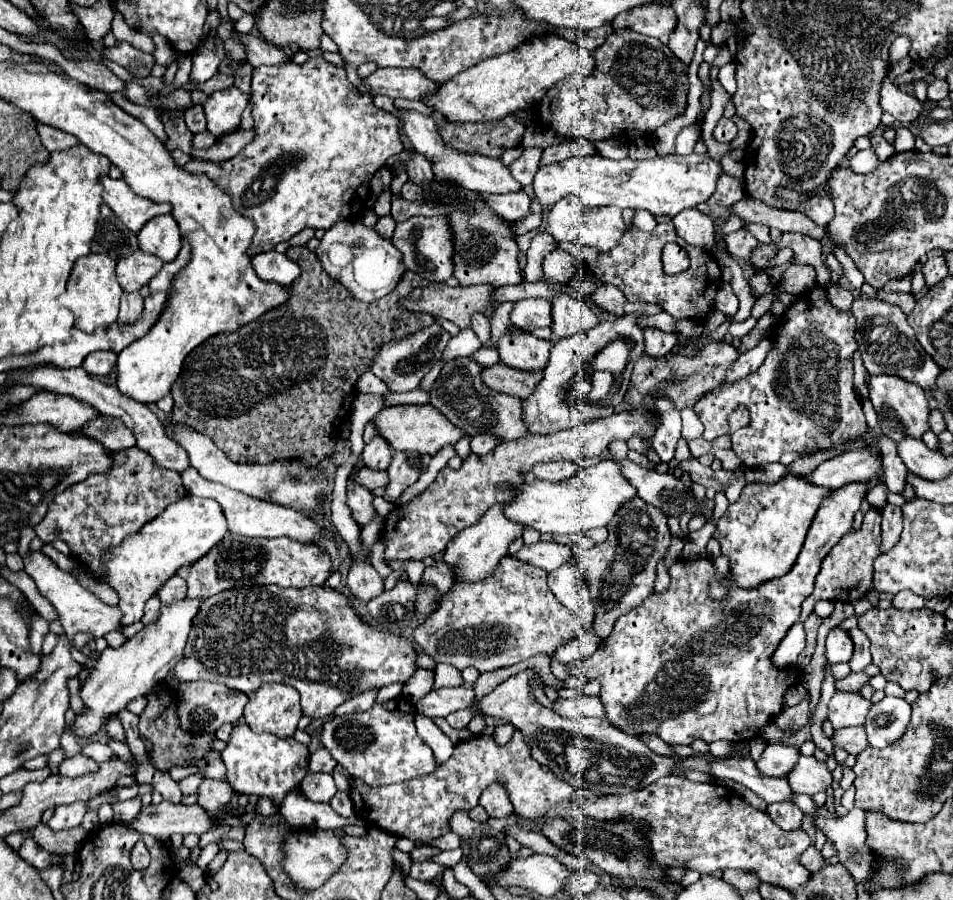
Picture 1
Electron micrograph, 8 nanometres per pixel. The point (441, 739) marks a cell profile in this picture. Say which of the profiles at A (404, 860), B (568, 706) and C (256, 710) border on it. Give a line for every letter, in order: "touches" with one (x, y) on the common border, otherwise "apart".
A: apart
B: apart
C: apart

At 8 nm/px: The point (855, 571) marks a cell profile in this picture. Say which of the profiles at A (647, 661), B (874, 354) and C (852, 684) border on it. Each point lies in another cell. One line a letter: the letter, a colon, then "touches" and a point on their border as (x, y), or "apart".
A: touches (818, 573)
B: apart
C: apart

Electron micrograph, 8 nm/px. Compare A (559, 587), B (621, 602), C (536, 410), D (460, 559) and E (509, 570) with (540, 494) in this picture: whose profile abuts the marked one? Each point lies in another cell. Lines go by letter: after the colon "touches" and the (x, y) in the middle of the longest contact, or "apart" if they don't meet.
A: apart
B: touches (620, 508)
C: apart
D: touches (510, 518)
E: apart

